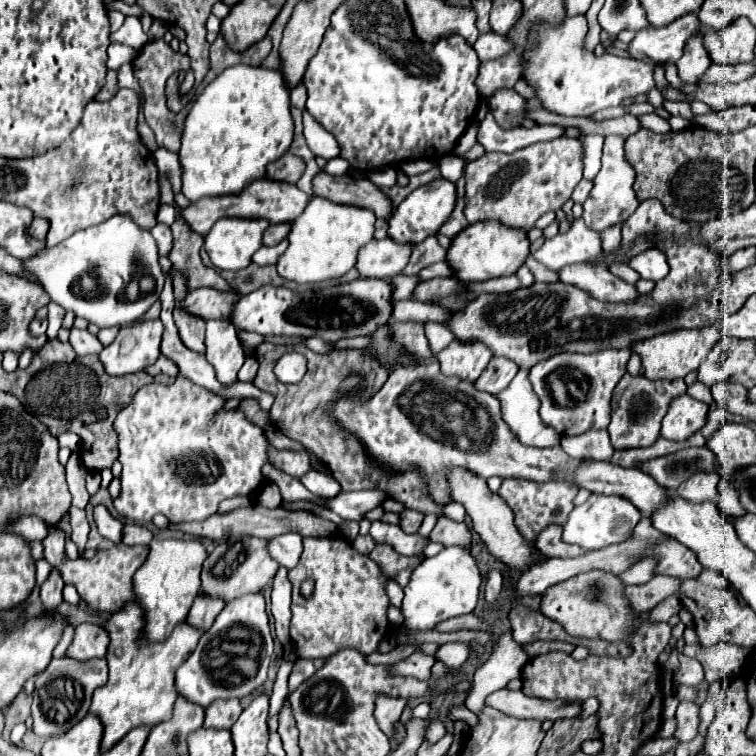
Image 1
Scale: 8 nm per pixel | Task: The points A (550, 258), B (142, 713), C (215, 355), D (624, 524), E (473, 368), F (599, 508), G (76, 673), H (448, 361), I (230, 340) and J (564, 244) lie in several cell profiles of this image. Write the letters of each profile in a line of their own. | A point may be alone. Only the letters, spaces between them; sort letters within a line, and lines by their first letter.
A J
B
C I
D F
E H
G

